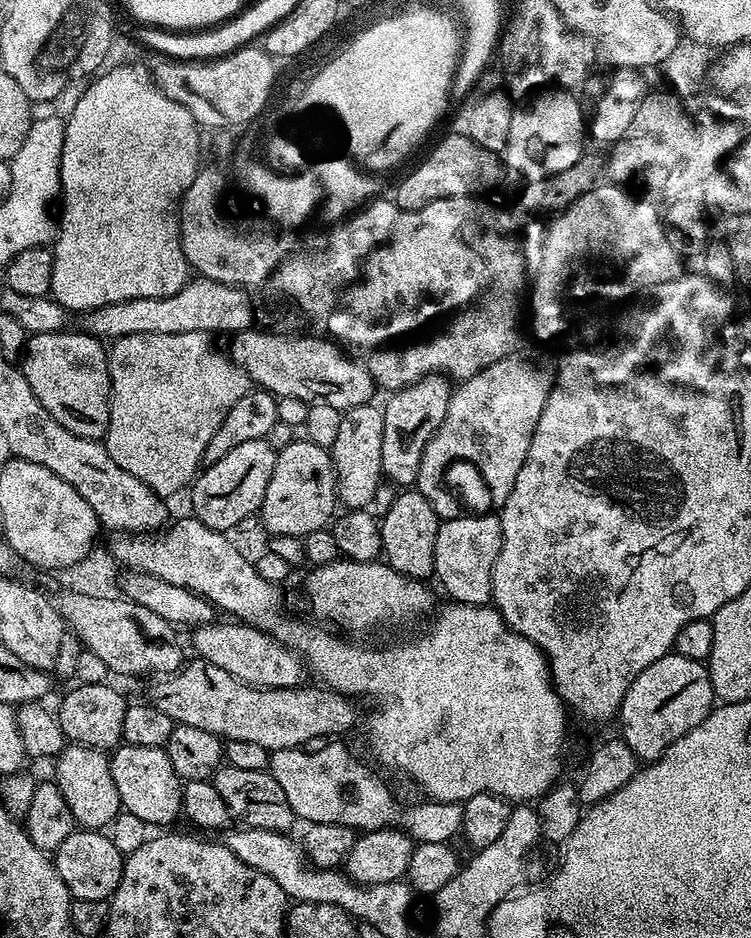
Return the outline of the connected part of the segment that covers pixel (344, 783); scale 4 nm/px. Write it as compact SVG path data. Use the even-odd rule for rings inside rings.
M324 742L317 752L308 752L307 747L287 748L271 753L270 771L272 777L282 786L286 794L286 802L294 810L294 814L301 821L308 824L317 824L318 822L334 822L342 826L350 826L364 832L373 832L379 828L400 828L412 837L416 844L425 844L426 842L442 842L443 844L455 841L455 836L461 835L464 826L464 805L463 803L451 804L441 800L425 799L424 804L416 804L412 812L404 816L404 808L398 801L392 797L392 792L380 780L375 780L342 745L340 742Z

